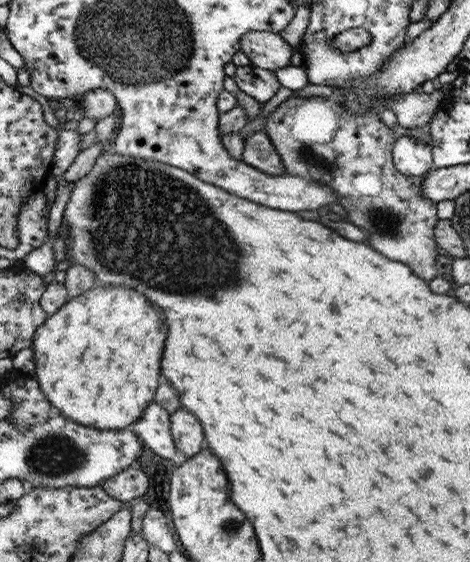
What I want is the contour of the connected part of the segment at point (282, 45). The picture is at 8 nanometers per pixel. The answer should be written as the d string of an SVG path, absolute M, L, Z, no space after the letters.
M251 31L239 41L240 50L251 59L251 64L261 69L277 70L291 64L295 49L291 48L280 35L269 31Z

